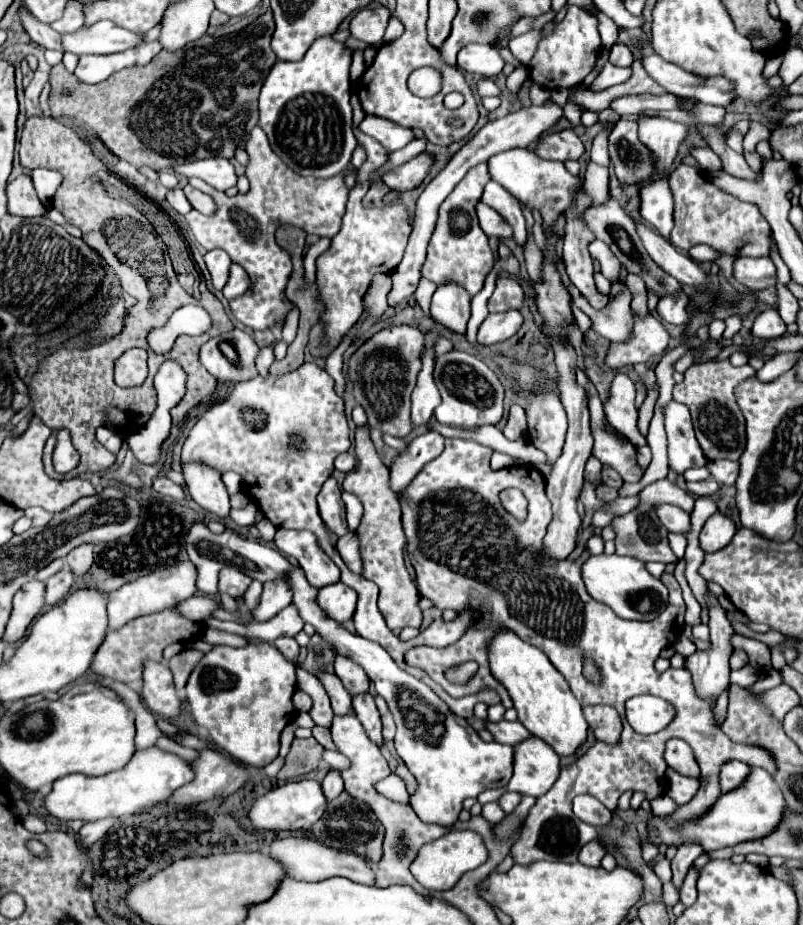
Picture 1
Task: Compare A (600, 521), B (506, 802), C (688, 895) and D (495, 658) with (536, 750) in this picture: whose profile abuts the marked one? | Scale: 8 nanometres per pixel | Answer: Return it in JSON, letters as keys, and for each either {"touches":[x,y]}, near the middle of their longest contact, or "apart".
{"A":"apart","B":{"touches":[509,791]},"C":"apart","D":{"touches":[546,743]}}

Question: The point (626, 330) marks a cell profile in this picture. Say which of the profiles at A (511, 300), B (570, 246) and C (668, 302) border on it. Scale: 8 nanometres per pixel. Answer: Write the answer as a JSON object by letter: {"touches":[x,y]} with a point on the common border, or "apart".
{"A":"apart","B":{"touches":[587,299]},"C":"apart"}

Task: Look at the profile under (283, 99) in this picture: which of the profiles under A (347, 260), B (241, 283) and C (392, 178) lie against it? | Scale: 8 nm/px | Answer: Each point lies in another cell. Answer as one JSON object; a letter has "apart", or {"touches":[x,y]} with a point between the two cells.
{"A":{"touches":[354,136]},"B":"apart","C":"apart"}

